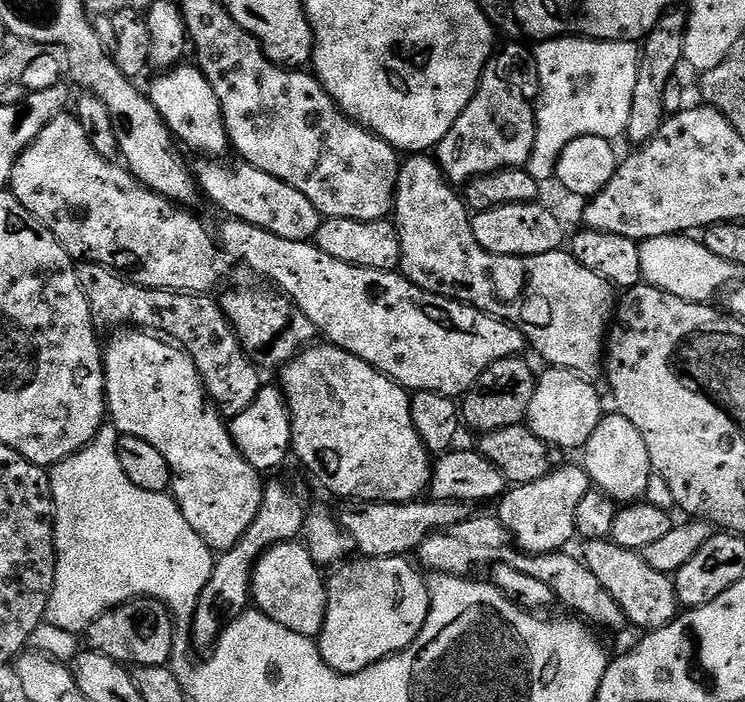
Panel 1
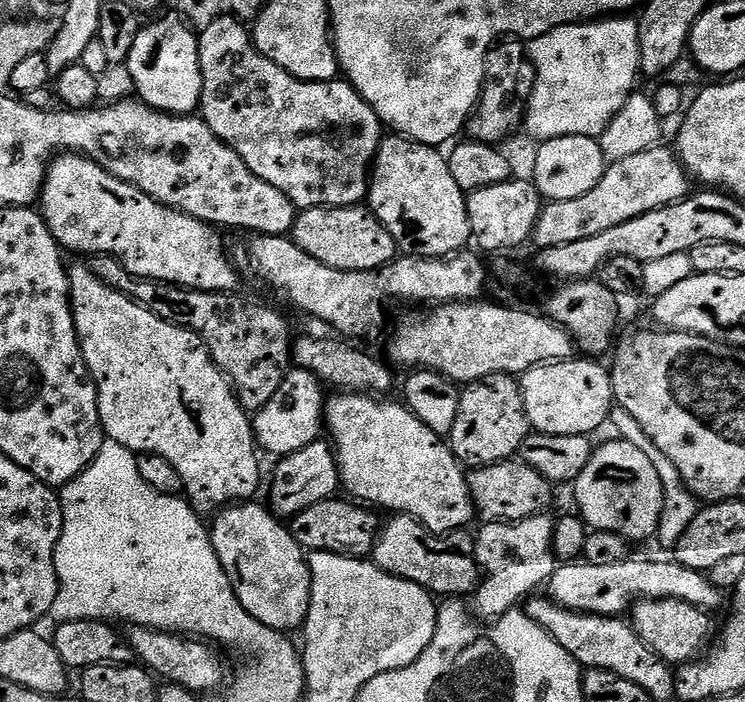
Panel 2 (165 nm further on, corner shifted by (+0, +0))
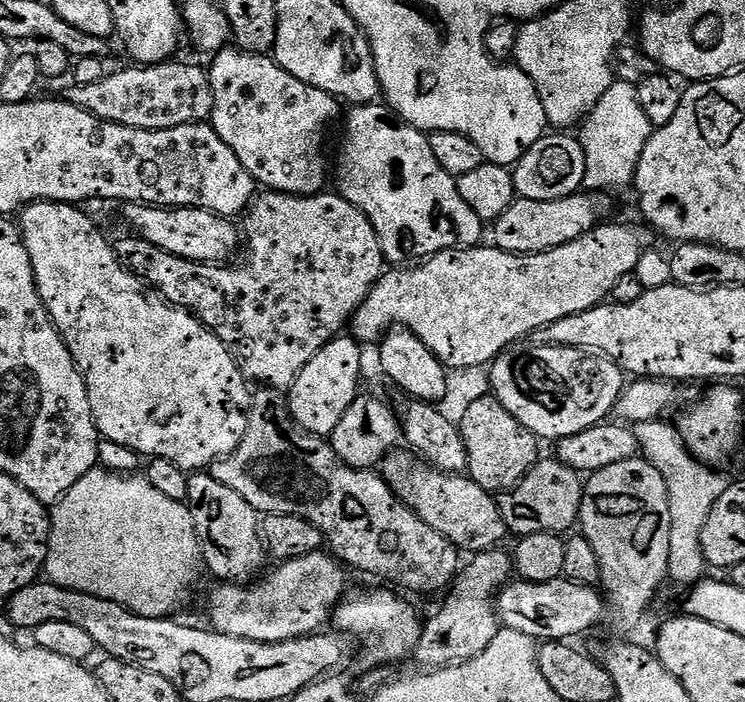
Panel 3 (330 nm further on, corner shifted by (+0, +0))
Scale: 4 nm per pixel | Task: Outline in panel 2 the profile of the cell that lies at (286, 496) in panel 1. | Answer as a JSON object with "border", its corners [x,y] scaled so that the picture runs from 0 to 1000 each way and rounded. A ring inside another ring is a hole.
{"border":[[[439,625],[416,630],[416,635],[405,635],[405,641],[380,651],[372,661],[376,662],[365,672],[365,691],[360,695],[361,714],[358,712],[372,736],[399,735],[427,715],[447,711],[455,702],[451,699],[458,699],[456,661],[451,657],[447,634]]]}

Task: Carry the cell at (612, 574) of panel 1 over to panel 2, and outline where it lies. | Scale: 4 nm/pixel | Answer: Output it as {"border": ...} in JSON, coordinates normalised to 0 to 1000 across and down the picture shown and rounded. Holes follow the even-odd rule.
{"border":[[[855,855],[846,868],[846,887],[856,909],[862,909],[862,915],[867,915],[867,920],[872,920],[872,926],[878,926],[878,932],[883,932],[899,949],[926,946],[952,922],[958,895],[956,900],[956,883],[950,877],[954,876],[946,868],[933,866],[914,855]]]}

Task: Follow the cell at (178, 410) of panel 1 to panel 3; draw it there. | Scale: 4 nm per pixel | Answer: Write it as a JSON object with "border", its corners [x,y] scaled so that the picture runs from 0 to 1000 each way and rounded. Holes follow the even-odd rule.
{"border":[[[56,285],[47,291],[39,291],[36,296],[31,298],[26,303],[24,318],[27,322],[27,332],[32,336],[32,343],[35,345],[35,353],[40,356],[40,373],[46,379],[46,390],[48,392],[48,406],[51,407],[51,419],[56,425],[56,430],[62,436],[62,442],[67,447],[67,453],[72,459],[72,464],[81,473],[81,480],[89,487],[89,493],[94,499],[94,504],[99,510],[99,516],[105,521],[105,527],[113,536],[113,543],[115,544],[115,550],[118,551],[118,560],[121,561],[121,584],[126,590],[126,601],[129,603],[129,611],[134,614],[136,623],[141,627],[146,627],[148,630],[158,630],[158,635],[169,635],[174,641],[180,641],[189,651],[193,652],[223,652],[228,658],[234,658],[240,664],[240,667],[246,667],[248,670],[279,670],[283,668],[285,662],[290,660],[293,655],[299,655],[301,651],[307,650],[309,645],[317,642],[317,637],[322,634],[325,630],[328,620],[330,618],[330,607],[333,605],[333,587],[338,583],[338,566],[340,560],[337,557],[333,558],[333,553],[336,554],[334,543],[328,540],[326,533],[322,530],[322,523],[317,520],[317,513],[307,504],[303,499],[303,493],[301,489],[295,486],[295,483],[283,473],[278,464],[268,460],[267,456],[263,454],[262,450],[258,449],[256,444],[248,444],[246,439],[235,439],[234,434],[226,432],[226,429],[217,426],[215,419],[200,410],[193,400],[185,397],[180,392],[179,387],[172,387],[161,375],[158,373],[158,368],[156,366],[154,352],[148,346],[145,348],[145,342],[142,338],[134,332],[134,325],[128,319],[126,315],[122,313],[121,309],[117,308],[115,303],[107,302],[109,299],[103,292],[99,291],[72,291],[68,285]]]}

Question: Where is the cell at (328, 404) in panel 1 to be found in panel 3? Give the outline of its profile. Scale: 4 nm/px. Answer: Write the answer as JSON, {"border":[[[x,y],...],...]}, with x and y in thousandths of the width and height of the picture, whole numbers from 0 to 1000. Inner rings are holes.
{"border":[[[533,641],[517,650],[513,677],[528,704],[546,724],[557,726],[572,749],[583,749],[583,755],[588,755],[588,761],[593,761],[593,766],[603,769],[619,788],[662,785],[675,776],[671,774],[677,764],[683,762],[667,708],[647,698],[647,692],[630,684],[627,677],[604,678],[600,672],[591,672],[548,641]]]}

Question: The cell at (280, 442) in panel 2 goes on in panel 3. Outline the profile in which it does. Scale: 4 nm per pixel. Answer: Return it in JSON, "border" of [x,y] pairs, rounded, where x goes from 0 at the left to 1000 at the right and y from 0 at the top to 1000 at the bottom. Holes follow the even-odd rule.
{"border":[[[462,476],[427,499],[427,504],[411,516],[405,533],[400,533],[384,558],[387,583],[400,608],[423,621],[444,623],[448,607],[459,601],[459,590],[464,590],[464,584],[470,584],[478,571],[478,546],[483,541],[483,500],[485,491],[471,477]]]}

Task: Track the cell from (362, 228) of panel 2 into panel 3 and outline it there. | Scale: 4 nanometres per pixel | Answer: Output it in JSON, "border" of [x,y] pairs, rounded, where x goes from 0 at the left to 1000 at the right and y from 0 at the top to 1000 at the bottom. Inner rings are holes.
{"border":[[[364,271],[356,272],[353,276],[345,278],[340,283],[330,306],[326,309],[326,313],[329,313],[328,319],[325,318],[325,336],[330,343],[330,353],[333,348],[333,360],[329,362],[328,372],[323,376],[317,376],[318,373],[267,376],[259,370],[223,362],[223,356],[189,342],[181,333],[170,333],[172,336],[164,338],[161,343],[154,343],[153,352],[158,373],[172,387],[179,387],[185,397],[193,400],[200,410],[212,416],[217,426],[234,434],[235,439],[246,439],[248,444],[256,444],[268,460],[278,464],[301,489],[303,499],[315,510],[317,520],[322,523],[322,530],[329,541],[344,550],[385,556],[391,553],[395,543],[400,538],[400,533],[405,533],[411,516],[416,516],[416,510],[421,510],[421,504],[427,504],[427,499],[436,496],[438,491],[446,484],[452,483],[468,466],[472,450],[481,442],[481,436],[486,436],[486,430],[494,423],[499,409],[515,392],[518,372],[513,362],[513,345],[507,345],[507,333],[502,328],[497,311],[491,311],[491,305],[486,299],[481,299],[470,288],[464,288],[456,278],[391,279],[383,274],[368,274]]]}

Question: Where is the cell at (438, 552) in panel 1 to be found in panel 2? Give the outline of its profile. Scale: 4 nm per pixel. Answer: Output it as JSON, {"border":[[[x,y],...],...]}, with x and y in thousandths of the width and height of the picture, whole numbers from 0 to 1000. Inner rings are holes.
{"border":[[[532,732],[525,739],[511,751],[505,776],[499,779],[499,802],[518,818],[556,829],[591,852],[623,852],[638,845],[647,811],[639,799],[639,771],[632,762],[627,764],[627,756],[592,761],[579,758],[554,735]]]}

